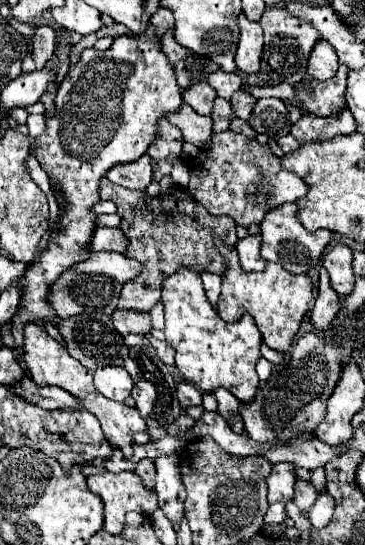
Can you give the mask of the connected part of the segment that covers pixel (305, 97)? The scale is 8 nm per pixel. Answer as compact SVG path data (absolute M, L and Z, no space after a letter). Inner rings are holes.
M340 65L336 75L328 81L316 81L308 77L300 83L300 87L294 89L294 95L284 101L290 101L290 105L320 117L336 115L346 109L344 103L346 77L348 77L348 67L344 65Z

